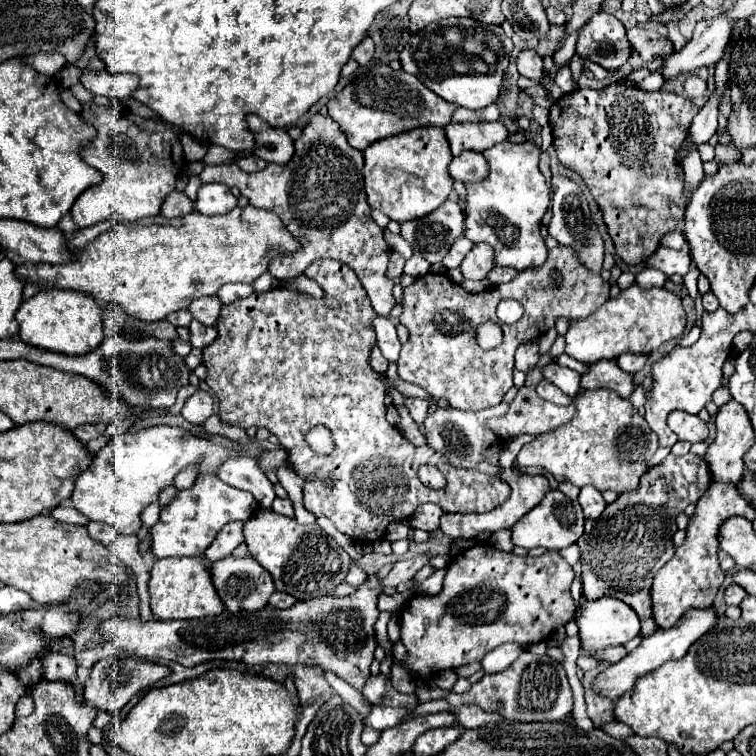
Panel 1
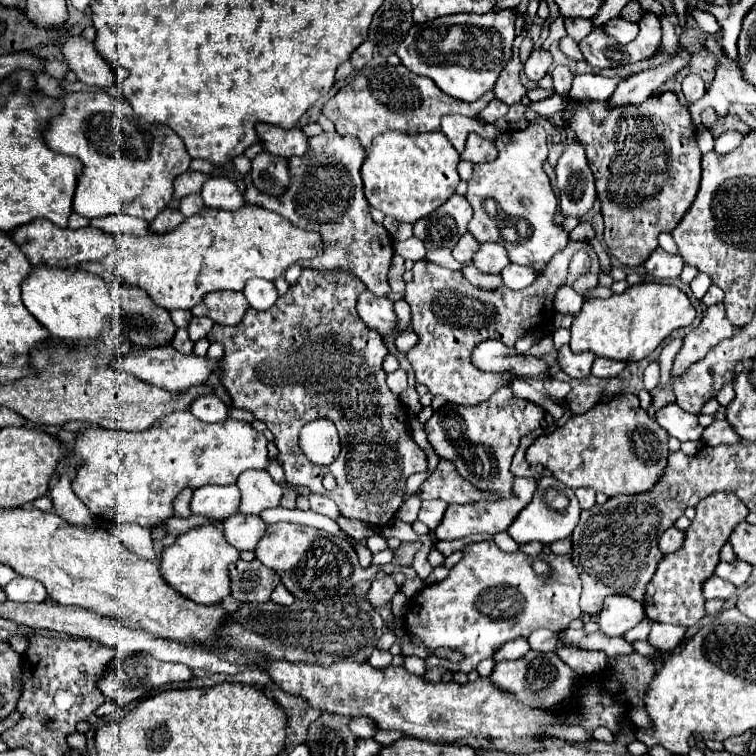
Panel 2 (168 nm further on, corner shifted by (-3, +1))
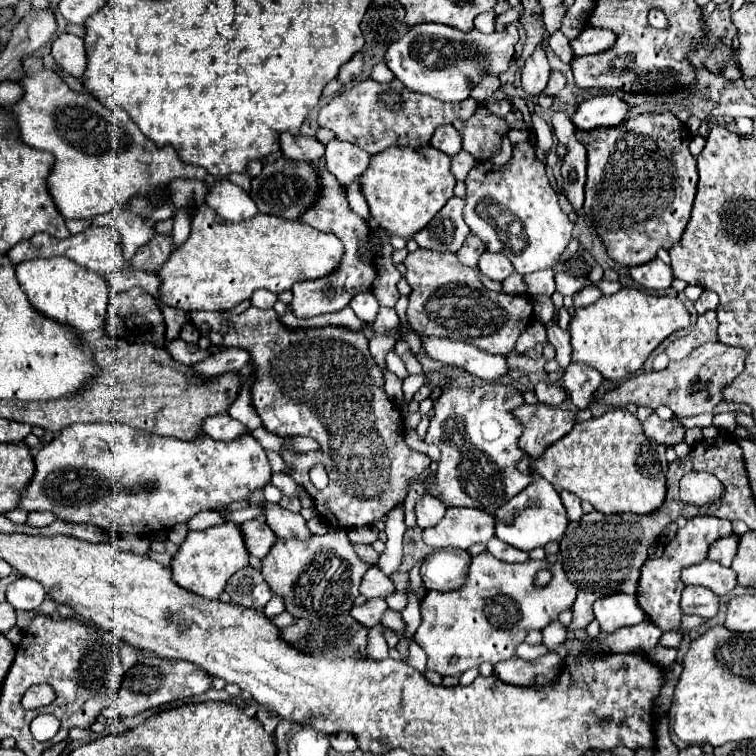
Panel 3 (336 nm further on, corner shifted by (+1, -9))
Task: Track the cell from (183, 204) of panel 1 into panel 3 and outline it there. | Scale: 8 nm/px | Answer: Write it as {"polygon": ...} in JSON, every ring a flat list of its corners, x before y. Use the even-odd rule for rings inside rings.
{"polygon":[[155,233,153,239,141,247,135,257,133,257,133,267,139,271,157,271,157,267,161,267,161,263,165,263,165,259,171,255,171,251,175,249,171,235,161,235]]}

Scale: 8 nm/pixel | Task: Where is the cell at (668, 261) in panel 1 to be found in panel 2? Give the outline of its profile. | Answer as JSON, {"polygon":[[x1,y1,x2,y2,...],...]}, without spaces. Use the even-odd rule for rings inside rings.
{"polygon":[[657,247,657,251,653,251,651,257,643,263,645,271,659,279,677,279,681,275,683,265,685,263,679,255,669,255,661,247]]}

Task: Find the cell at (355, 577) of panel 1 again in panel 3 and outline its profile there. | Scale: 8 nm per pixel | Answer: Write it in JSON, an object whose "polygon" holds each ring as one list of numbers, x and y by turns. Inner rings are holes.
{"polygon":[[354,544,355,552,358,557,368,563,369,565,376,564,379,554,373,549,371,545,367,544]]}

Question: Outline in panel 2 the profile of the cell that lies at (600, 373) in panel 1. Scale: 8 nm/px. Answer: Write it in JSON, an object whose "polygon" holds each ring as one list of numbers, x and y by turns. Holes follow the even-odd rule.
{"polygon":[[563,345,557,353,557,361,561,365,561,369,571,375,573,379,583,379,591,373,591,365,593,365,595,355,593,353,573,353,569,349,569,345]]}

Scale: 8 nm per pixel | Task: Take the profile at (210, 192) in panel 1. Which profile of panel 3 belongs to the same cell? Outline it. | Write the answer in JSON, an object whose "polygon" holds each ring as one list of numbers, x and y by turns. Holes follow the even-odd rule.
{"polygon":[[217,179,215,185,205,195,207,207,211,207,221,219,239,223,253,215,257,215,257,205,249,199,249,195,233,185,229,179]]}

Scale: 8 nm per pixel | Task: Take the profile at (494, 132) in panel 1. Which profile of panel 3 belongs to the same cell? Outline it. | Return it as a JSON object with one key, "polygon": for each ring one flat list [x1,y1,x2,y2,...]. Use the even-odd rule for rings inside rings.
{"polygon":[[441,125,433,133,433,139,429,141,429,145,447,153,449,157,455,157,461,151,461,137,453,125]]}

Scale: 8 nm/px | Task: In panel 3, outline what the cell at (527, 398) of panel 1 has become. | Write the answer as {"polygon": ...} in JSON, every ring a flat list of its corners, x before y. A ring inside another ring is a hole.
{"polygon":[[705,343,693,351,693,355,685,357,679,363,669,363,665,371,651,371,645,375,637,375,619,383,615,389,595,395,591,403,601,403,609,407,625,407,629,403,645,405,645,407,659,407,667,405,677,417,693,417,701,413,711,413,715,405,723,401,723,389,743,371,745,359,749,351,743,347,731,347,723,343]]}

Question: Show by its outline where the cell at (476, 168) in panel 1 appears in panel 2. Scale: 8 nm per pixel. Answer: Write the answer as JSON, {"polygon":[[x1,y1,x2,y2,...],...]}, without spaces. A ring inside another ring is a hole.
{"polygon":[[469,133,467,137,467,147,461,153,461,159,467,159,471,163,483,163,483,161,493,161,497,157,497,149,495,143,477,135,477,133]]}

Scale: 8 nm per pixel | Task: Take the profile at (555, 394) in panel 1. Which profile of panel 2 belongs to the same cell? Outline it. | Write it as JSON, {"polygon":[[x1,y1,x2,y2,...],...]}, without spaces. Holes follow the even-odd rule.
{"polygon":[[547,377,547,379,545,379,545,389,547,389,547,393,549,393,551,397,555,397,555,399,561,401,561,399,565,399,565,395,571,391,571,385,565,383,565,381]]}

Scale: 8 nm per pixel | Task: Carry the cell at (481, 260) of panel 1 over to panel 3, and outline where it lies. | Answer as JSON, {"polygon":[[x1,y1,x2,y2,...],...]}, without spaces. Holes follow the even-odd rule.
{"polygon":[[485,251,479,257,479,271,493,281,503,281,505,277,509,277,513,273,513,265,509,263,509,259,503,253]]}

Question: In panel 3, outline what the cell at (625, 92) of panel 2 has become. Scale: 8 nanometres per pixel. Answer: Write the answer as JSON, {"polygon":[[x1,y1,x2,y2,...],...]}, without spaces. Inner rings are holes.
{"polygon":[[605,93,583,101,573,115,573,125,583,131,591,131,595,127,617,127,625,121,631,105,619,99,613,93]]}

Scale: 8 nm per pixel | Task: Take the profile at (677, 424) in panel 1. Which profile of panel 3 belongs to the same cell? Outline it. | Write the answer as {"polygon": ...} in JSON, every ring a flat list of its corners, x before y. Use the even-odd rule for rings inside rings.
{"polygon":[[651,413,643,421,643,431,645,431,647,437,651,437,657,443,663,443,667,447,673,447,673,445,685,441,685,427,683,427,681,421,677,421,677,419,663,421,655,413]]}

